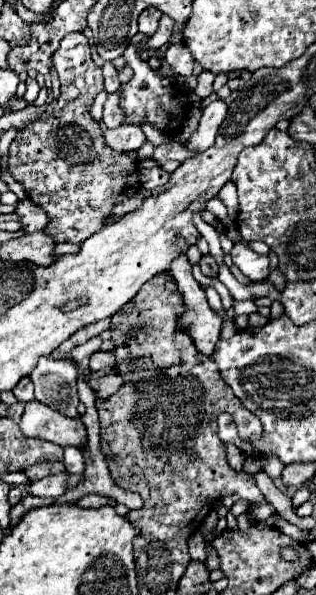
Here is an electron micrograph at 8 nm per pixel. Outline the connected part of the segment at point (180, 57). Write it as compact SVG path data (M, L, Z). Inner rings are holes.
M183 43L169 45L169 49L165 53L165 61L175 69L177 75L191 75L191 71L193 71L191 53L187 51L187 47Z

